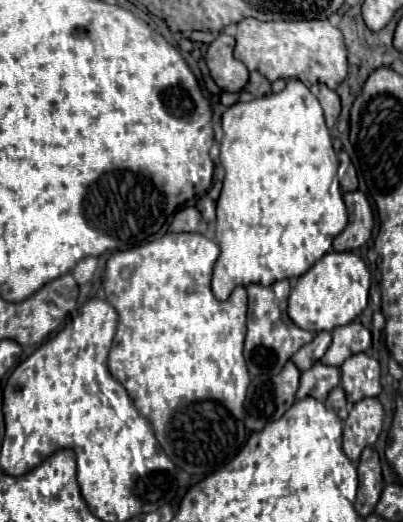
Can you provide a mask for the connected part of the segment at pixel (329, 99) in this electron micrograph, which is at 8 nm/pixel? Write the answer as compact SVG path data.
M323 84L311 86L311 92L319 98L319 102L321 102L321 106L323 106L327 128L333 128L335 122L337 122L337 118L339 118L339 112L341 112L339 96L337 96L333 90L329 90L327 86L323 86Z

